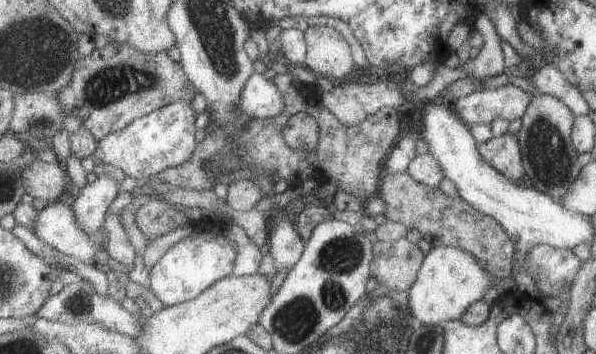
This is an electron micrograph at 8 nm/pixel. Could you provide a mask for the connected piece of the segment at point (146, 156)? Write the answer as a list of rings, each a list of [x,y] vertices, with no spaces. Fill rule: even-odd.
[[[186,100],[173,102],[136,119],[124,130],[106,135],[99,141],[93,160],[96,165],[111,164],[118,167],[126,175],[146,184],[148,180],[167,168],[177,167],[190,160],[199,143],[196,138],[198,116],[192,102]]]

